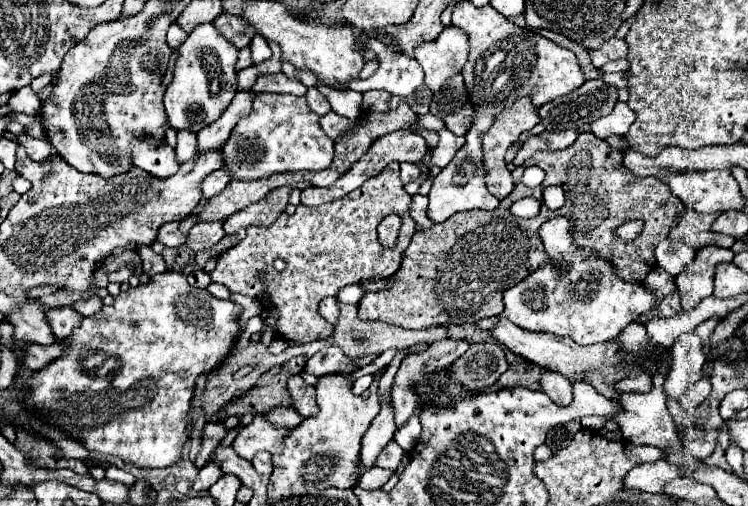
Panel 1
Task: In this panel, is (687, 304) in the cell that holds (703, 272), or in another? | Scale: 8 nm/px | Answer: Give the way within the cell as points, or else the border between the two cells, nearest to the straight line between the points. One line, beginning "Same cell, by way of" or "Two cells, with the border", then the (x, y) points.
Same cell, by way of (698, 288)

